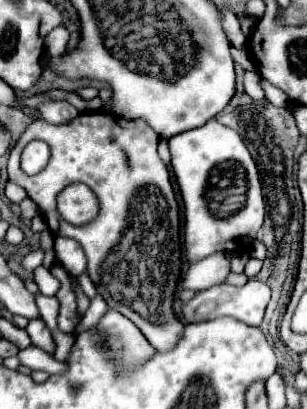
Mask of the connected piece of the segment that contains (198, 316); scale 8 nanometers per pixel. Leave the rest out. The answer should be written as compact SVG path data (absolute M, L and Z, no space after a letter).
M256 278L248 280L244 286L230 286L230 284L220 284L210 290L198 292L182 310L182 320L184 322L204 322L204 320L214 320L220 316L232 316L240 322L246 322L250 326L260 326L264 318L266 304L270 300L270 288L266 282L260 282Z

